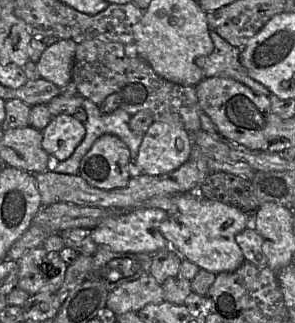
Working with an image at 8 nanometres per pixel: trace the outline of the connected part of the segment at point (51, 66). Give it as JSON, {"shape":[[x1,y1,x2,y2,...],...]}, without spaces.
{"shape":[[65,39,47,46,36,63,40,77,59,88,68,84,72,80,76,46,72,40]]}

